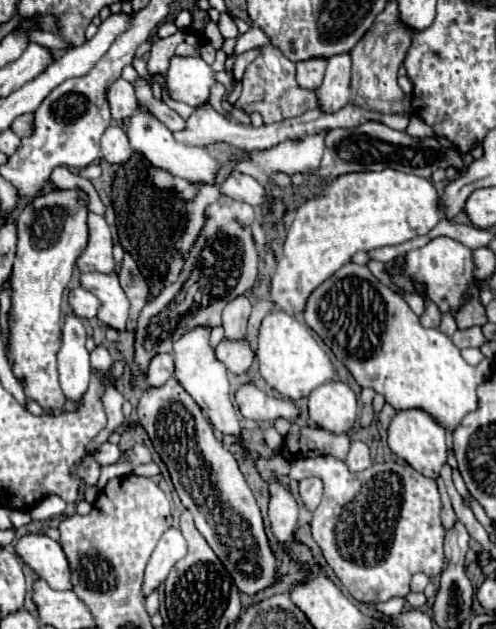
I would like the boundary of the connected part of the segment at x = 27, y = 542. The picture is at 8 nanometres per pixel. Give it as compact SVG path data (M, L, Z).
M46 534L24 536L16 544L16 552L54 590L72 590L72 570L60 542L54 542Z

